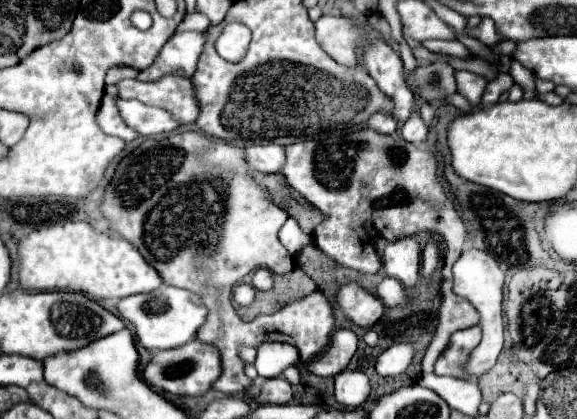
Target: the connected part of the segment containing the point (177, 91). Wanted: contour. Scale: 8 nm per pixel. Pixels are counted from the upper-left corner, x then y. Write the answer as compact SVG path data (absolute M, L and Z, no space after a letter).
M164 76L158 82L144 84L138 80L118 82L120 98L134 98L148 106L158 106L174 116L178 124L192 124L198 116L198 102L194 98L190 78Z

